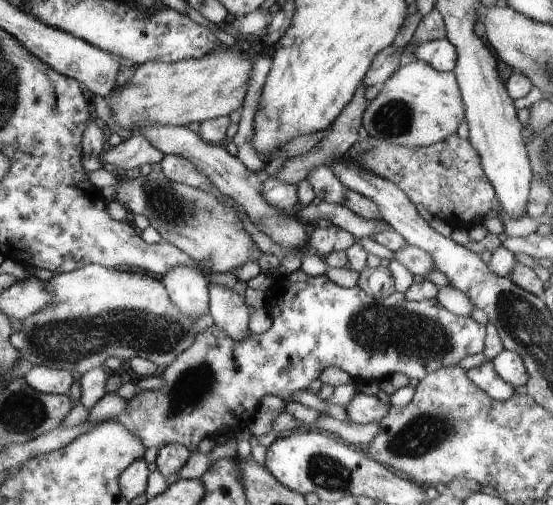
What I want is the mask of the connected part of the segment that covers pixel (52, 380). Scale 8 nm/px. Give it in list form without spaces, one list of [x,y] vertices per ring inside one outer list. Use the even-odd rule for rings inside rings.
[[[44,366],[28,367],[23,377],[33,390],[41,394],[70,394],[75,383],[71,372]]]

